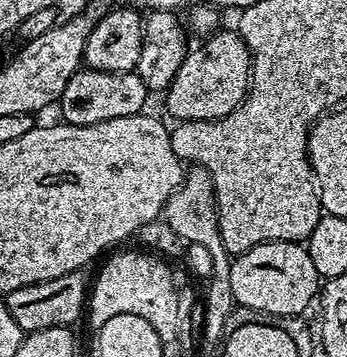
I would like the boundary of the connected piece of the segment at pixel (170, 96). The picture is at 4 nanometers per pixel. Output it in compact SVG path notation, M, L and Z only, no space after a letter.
M217 30L203 40L201 47L193 46L188 55L174 73L174 81L170 81L162 99L173 115L173 120L210 121L226 117L244 100L248 93L248 84L252 74L252 55L242 41L239 30Z

